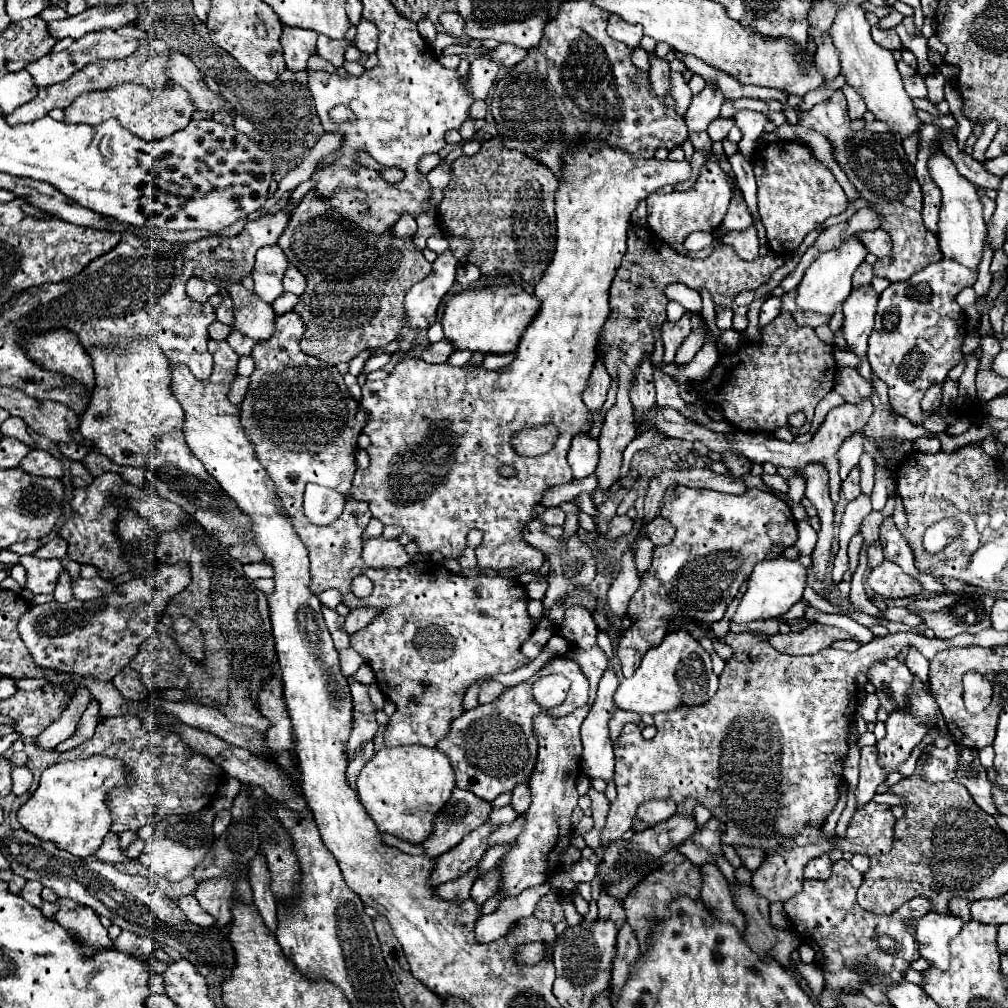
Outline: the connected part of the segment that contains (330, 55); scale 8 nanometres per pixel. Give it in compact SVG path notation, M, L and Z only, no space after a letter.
M319 35L317 55L331 61L335 67L341 67L343 65L343 53L349 45L353 45L353 41L349 41L349 39L329 39L325 35Z

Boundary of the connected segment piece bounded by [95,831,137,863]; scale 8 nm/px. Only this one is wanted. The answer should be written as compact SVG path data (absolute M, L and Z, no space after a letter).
M109 831L101 843L101 847L95 851L95 857L99 857L101 861L107 861L107 863L131 863L131 861L137 861L137 859L129 859L125 855L125 851L119 847L119 835Z

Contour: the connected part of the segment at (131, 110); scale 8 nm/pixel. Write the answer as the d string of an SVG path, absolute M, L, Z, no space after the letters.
M119 85L109 91L91 91L85 95L79 95L67 109L65 109L65 123L87 123L87 125L99 125L107 119L117 119L121 127L125 127L129 133L145 139L165 139L177 131L181 131L189 121L191 113L195 111L193 103L187 97L187 91L179 85L173 85L169 89L161 91L149 91L141 85Z

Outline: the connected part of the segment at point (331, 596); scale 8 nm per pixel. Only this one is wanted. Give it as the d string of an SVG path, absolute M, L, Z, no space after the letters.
M327 589L327 591L319 593L317 597L319 597L321 605L325 605L325 607L333 607L333 609L341 603L341 593L339 593L337 589Z

